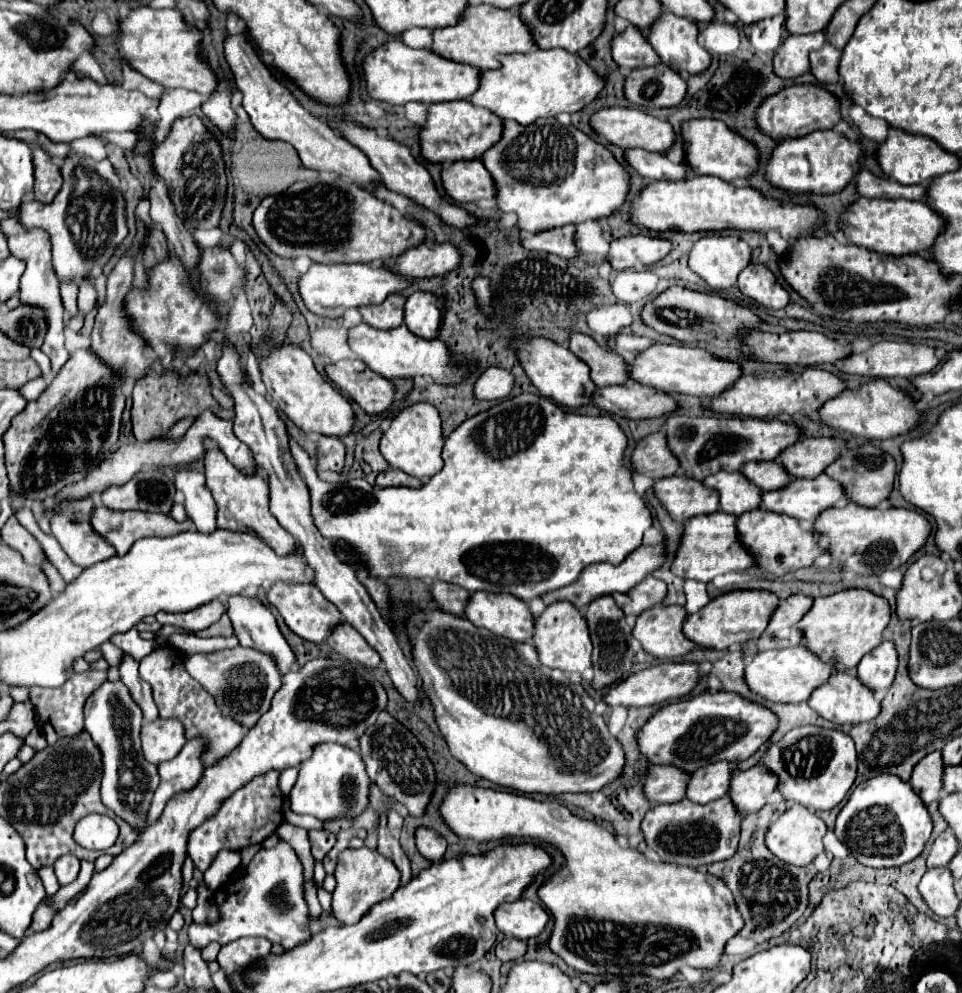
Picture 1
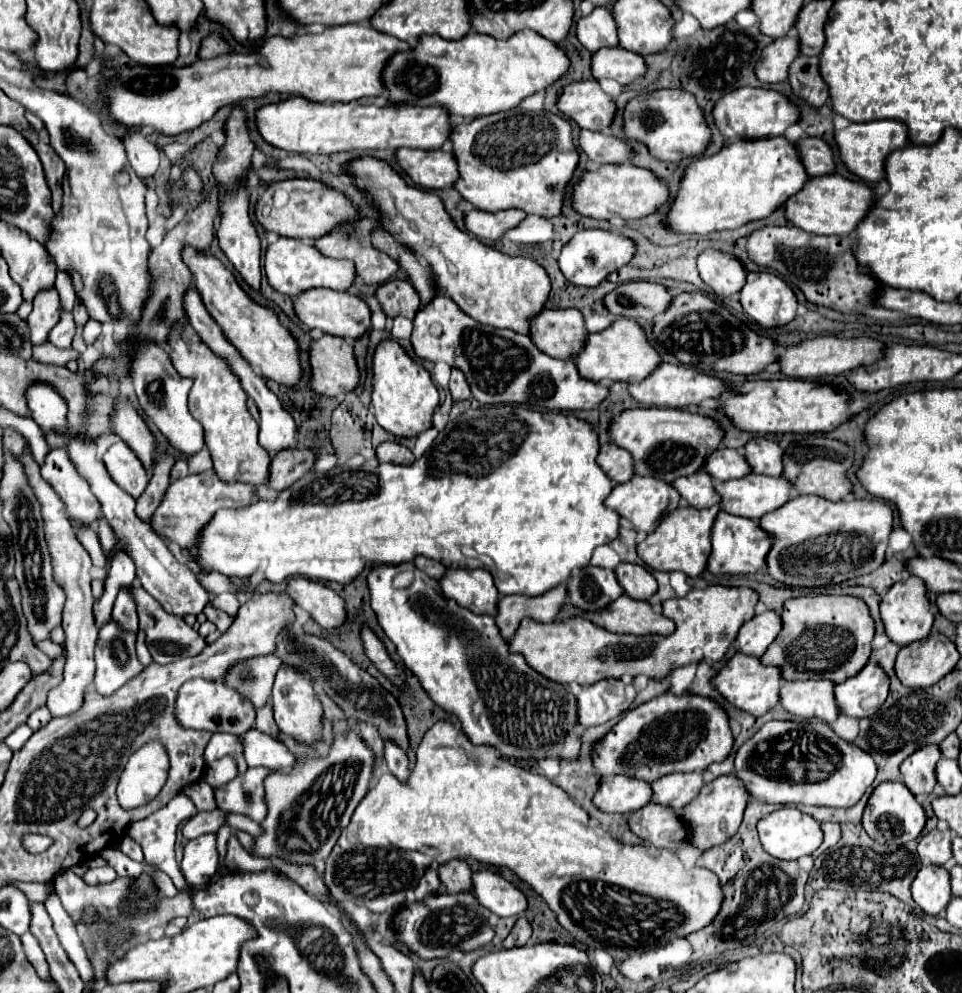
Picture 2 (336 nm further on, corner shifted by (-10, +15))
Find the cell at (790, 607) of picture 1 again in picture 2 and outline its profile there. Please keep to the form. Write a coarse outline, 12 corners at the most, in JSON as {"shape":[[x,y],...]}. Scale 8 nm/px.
{"shape":[[764,611],[740,627],[738,651],[762,657],[782,631],[782,617]]}

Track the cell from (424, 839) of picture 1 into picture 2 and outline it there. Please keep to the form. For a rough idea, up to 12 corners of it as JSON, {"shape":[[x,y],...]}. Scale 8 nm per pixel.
{"shape":[[464,859],[438,865],[446,893],[468,891],[472,871]]}

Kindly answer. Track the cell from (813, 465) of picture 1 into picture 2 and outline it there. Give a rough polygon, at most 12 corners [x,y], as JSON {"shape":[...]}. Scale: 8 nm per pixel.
{"shape":[[764,437],[746,443],[754,473],[782,477],[782,447]]}

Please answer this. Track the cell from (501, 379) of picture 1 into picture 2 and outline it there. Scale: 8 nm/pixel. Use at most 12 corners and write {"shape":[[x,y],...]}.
{"shape":[[446,297],[414,317],[420,359],[482,405],[594,409],[610,389]]}

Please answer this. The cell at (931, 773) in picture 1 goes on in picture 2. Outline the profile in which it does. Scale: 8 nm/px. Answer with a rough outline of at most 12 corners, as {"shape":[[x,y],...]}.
{"shape":[[926,745],[902,763],[914,795],[932,793],[938,745]]}

